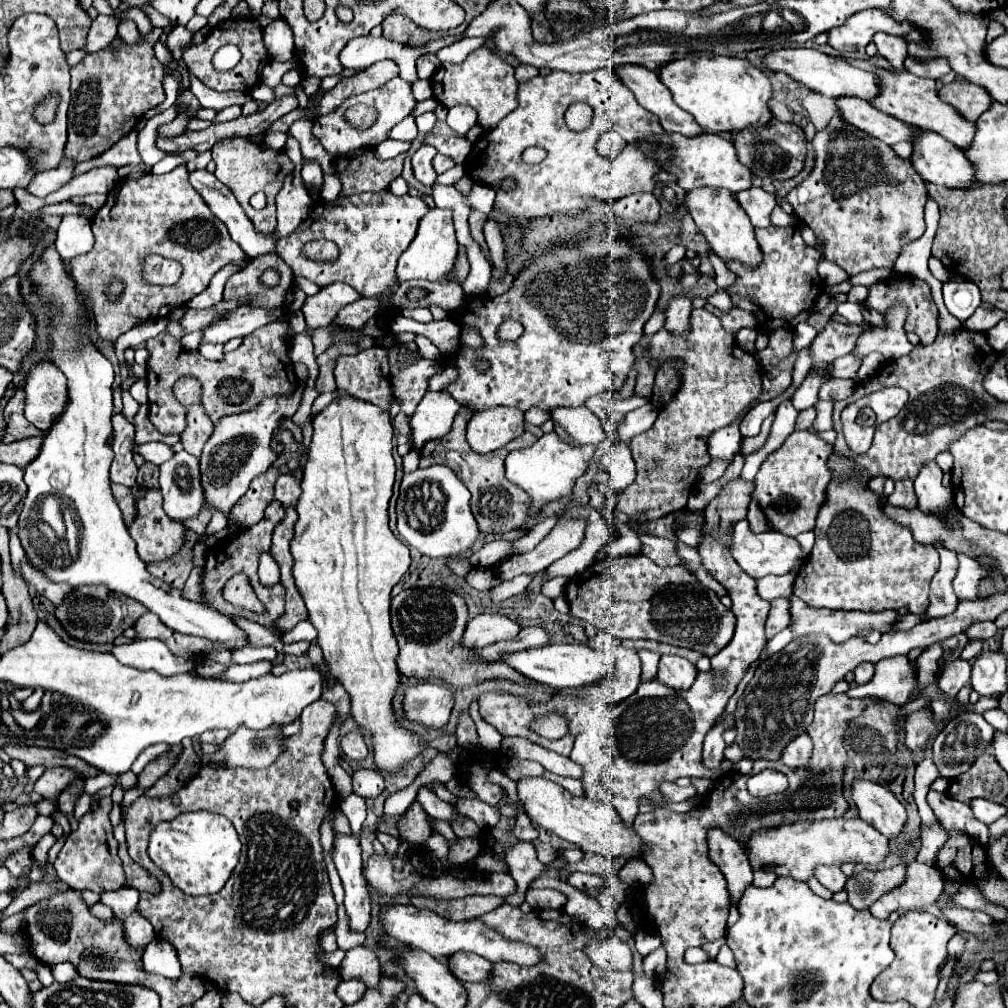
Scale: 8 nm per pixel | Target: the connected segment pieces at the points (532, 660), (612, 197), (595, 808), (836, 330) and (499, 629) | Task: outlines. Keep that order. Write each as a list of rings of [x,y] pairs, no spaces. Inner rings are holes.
[[[549,643],[543,647],[531,647],[531,649],[521,649],[521,651],[513,651],[513,653],[503,653],[501,661],[507,663],[509,667],[513,667],[515,671],[527,675],[529,679],[535,679],[539,683],[563,689],[563,687],[583,687],[583,685],[591,685],[597,683],[599,679],[605,679],[607,675],[611,675],[613,665],[615,665],[615,657],[613,655],[605,655],[601,651],[595,651],[587,645],[569,645],[569,643]]]
[[[597,69],[591,73],[551,71],[549,75],[537,75],[529,83],[519,85],[519,107],[515,111],[511,111],[491,133],[485,133],[483,139],[479,139],[479,143],[473,145],[473,151],[467,157],[465,167],[473,181],[485,183],[497,191],[495,209],[501,211],[509,219],[525,221],[525,219],[535,219],[535,217],[551,217],[555,213],[577,213],[577,211],[585,209],[583,197],[597,197],[605,203],[613,203],[625,195],[633,195],[639,191],[653,191],[653,187],[655,187],[653,175],[659,171],[659,167],[655,167],[655,163],[651,163],[651,159],[643,157],[643,153],[639,153],[635,149],[635,141],[639,141],[651,133],[663,133],[659,119],[655,119],[653,113],[649,113],[647,109],[643,109],[637,103],[635,95],[619,81],[615,71],[607,71],[607,69]],[[571,103],[587,103],[593,107],[593,121],[581,133],[569,131],[563,119],[553,119],[553,111],[557,117],[563,117],[563,113],[567,111],[567,107]],[[607,131],[617,131],[629,143],[629,147],[623,149],[617,159],[607,159],[607,157],[599,155],[599,151],[597,151],[597,141]],[[533,145],[543,147],[547,151],[547,159],[543,159],[537,165],[529,165],[521,159],[521,153]],[[503,177],[517,179],[517,187],[507,193],[499,191],[497,185]]]
[[[543,777],[519,779],[517,781],[517,797],[519,797],[519,803],[523,805],[527,817],[535,825],[577,845],[585,853],[589,853],[589,851],[603,853],[609,859],[617,859],[621,855],[625,855],[627,859],[641,857],[639,837],[631,831],[631,827],[627,829],[623,825],[623,821],[619,819],[619,813],[615,811],[615,807],[611,807],[611,803],[595,803],[587,797],[569,795],[569,791],[563,791],[563,787],[559,787],[557,783],[551,783]]]
[[[829,321],[825,325],[823,333],[819,333],[815,337],[815,341],[811,343],[813,367],[825,367],[831,361],[835,361],[837,357],[851,353],[855,349],[861,333],[863,333],[861,325],[855,325],[855,323],[843,325],[843,323]]]
[[[481,613],[469,619],[465,635],[463,635],[463,645],[481,649],[505,639],[513,639],[519,631],[521,631],[521,625],[507,615]]]

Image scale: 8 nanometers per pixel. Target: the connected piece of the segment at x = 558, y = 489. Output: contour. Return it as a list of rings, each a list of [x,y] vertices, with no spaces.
[[[551,431],[551,433],[545,433],[533,447],[511,451],[507,455],[507,461],[505,461],[507,479],[515,481],[533,499],[531,501],[531,513],[533,513],[533,517],[529,519],[527,529],[535,525],[535,521],[537,521],[537,509],[541,509],[549,501],[555,501],[555,499],[565,497],[565,495],[571,493],[577,477],[581,477],[587,471],[593,453],[595,451],[591,451],[589,447],[577,447],[577,445],[565,443],[555,431]]]

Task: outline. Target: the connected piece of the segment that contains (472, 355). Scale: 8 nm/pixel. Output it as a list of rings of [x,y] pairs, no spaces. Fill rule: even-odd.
[[[597,221],[583,241],[561,243],[561,247],[531,261],[531,265],[515,279],[513,287],[499,297],[467,297],[465,303],[451,315],[461,325],[473,325],[481,329],[485,347],[481,351],[459,349],[447,359],[459,369],[459,379],[445,391],[451,393],[461,405],[471,405],[473,411],[483,411],[495,405],[511,405],[521,411],[529,407],[579,407],[591,395],[605,391],[619,391],[633,365],[633,345],[643,337],[643,325],[655,311],[659,297],[659,285],[651,277],[645,257],[621,241],[623,229],[615,223]],[[507,319],[519,321],[525,331],[515,341],[503,341],[497,337],[499,325]],[[487,361],[487,371],[477,371],[475,363]]]

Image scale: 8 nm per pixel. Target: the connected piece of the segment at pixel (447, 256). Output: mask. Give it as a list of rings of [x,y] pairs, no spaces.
[[[431,207],[429,213],[419,221],[419,231],[417,237],[413,239],[411,247],[403,251],[399,257],[397,265],[397,277],[399,281],[409,281],[409,279],[427,279],[427,281],[439,281],[439,283],[449,283],[449,273],[453,269],[455,257],[457,257],[457,237],[455,237],[455,227],[453,227],[453,211],[451,209],[441,209],[441,207]]]

